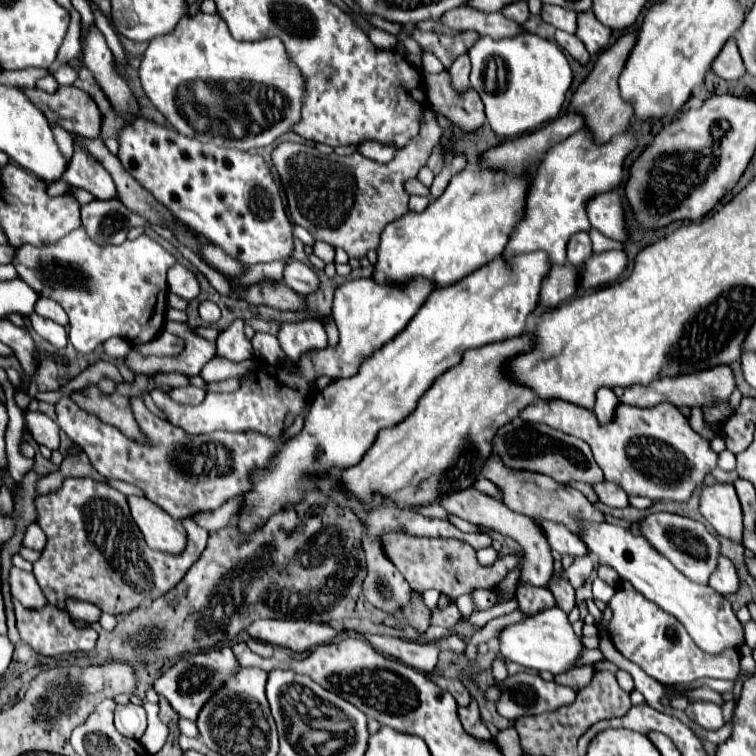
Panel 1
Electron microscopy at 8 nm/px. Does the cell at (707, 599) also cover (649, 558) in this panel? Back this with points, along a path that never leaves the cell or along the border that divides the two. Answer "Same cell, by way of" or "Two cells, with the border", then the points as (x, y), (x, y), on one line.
Same cell, by way of (706, 596), (643, 569)

